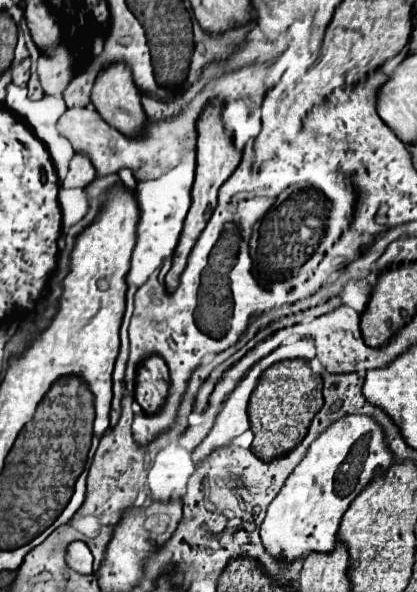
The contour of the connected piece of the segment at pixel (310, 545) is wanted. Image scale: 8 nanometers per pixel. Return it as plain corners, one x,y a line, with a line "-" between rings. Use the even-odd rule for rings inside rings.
348,415
332,423
308,449
302,463
288,477
282,491
270,503
268,513
260,525
260,539
266,551
280,561
292,563
296,559
304,559
310,553
330,553
336,549
336,531
342,515
350,507
350,503
366,489
366,485
376,477
374,469
388,469
392,465
392,453
388,453
388,445
384,441
384,433
380,425
368,415

